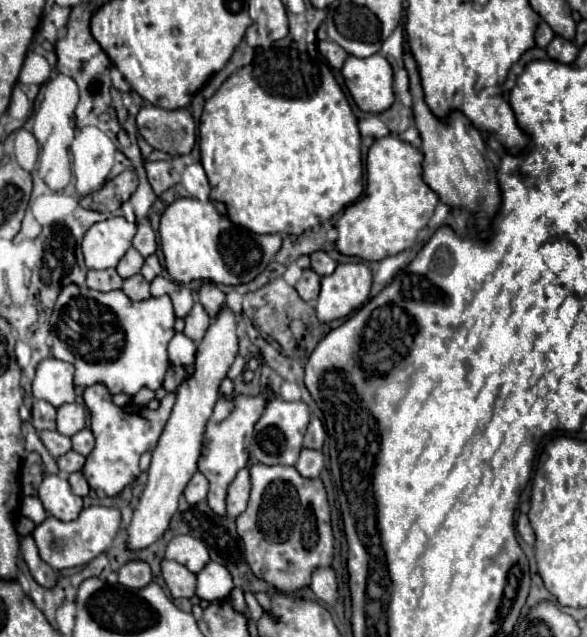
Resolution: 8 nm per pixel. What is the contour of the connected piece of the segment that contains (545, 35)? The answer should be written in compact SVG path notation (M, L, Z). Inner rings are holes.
M541 22L539 26L537 26L537 32L535 32L535 42L537 42L537 46L539 48L547 48L547 44L553 40L553 30L549 28L549 24L547 22Z

